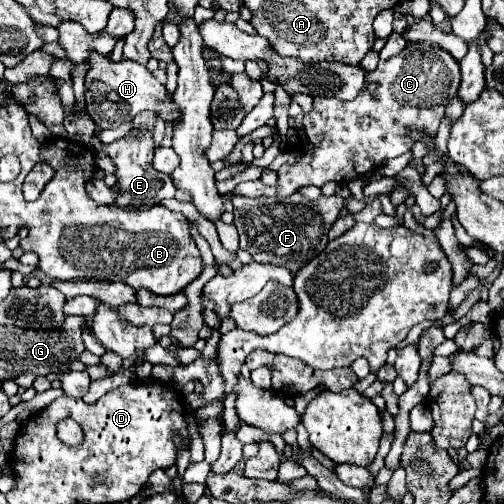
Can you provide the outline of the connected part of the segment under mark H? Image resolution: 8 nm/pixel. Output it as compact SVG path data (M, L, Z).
M90 53L86 63L90 65L84 77L86 109L88 115L98 123L98 131L118 127L124 121L134 119L134 115L144 109L158 113L166 123L172 123L178 117L178 107L166 95L166 87L154 79L154 75L148 71L146 65L128 59L112 61L112 57L102 57L100 53Z

